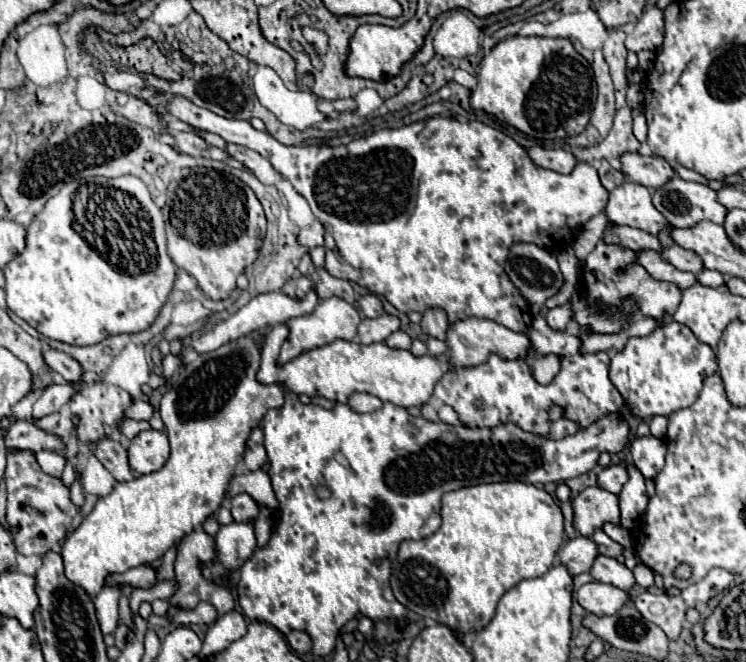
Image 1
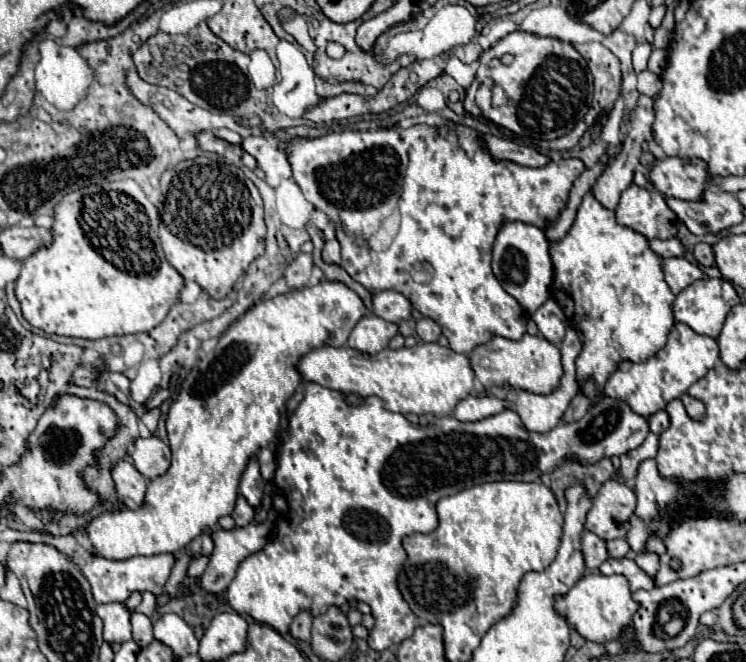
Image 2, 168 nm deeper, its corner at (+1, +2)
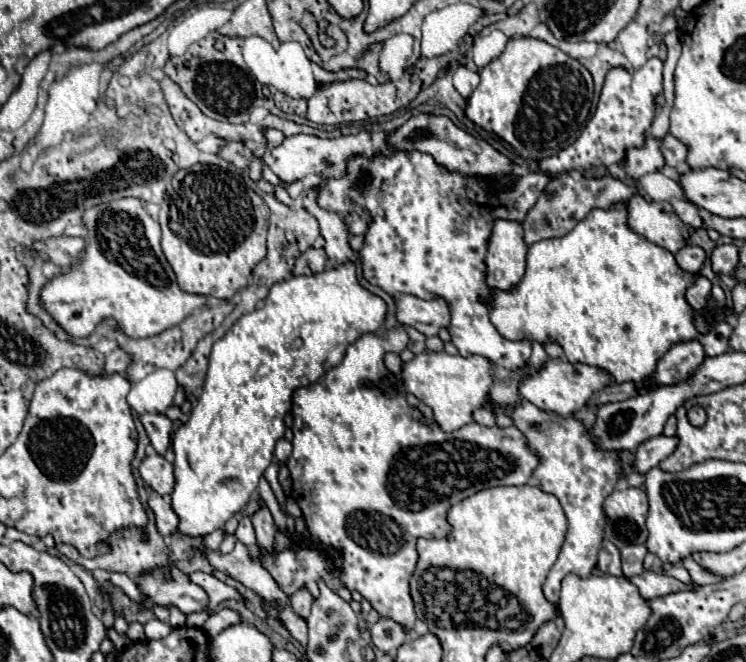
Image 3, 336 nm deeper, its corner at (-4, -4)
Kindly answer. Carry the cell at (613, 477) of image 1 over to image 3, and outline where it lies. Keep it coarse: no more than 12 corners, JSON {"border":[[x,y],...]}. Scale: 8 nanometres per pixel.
{"border":[[676,436],[640,444],[634,470],[646,474],[676,450]]}

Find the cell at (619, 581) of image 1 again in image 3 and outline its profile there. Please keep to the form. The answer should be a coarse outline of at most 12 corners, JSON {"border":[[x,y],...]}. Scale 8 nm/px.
{"border":[[644,570],[628,578],[640,596],[652,600],[692,588],[668,574]]}

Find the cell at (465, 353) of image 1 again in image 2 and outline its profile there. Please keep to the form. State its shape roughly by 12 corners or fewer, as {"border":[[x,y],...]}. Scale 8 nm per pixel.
{"border":[[543,336],[493,338],[471,354],[487,390],[551,394],[561,354]]}

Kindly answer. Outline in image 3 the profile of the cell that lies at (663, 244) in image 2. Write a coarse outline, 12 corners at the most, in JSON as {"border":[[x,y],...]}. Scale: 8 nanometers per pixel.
{"border":[[684,246],[674,254],[676,264],[690,274],[700,272],[706,252]]}

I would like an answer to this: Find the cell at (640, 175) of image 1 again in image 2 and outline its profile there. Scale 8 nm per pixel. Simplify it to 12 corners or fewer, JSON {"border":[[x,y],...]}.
{"border":[[701,158],[657,160],[655,190],[689,202],[703,198],[711,174]]}

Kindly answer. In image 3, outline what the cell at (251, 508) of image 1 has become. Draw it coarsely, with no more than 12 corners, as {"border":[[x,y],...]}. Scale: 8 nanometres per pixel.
{"border":[[248,516],[240,520],[236,538],[254,548],[256,536]]}

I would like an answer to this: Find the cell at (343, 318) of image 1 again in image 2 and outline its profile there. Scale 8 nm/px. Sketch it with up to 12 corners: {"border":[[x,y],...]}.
{"border":[[343,282],[261,300],[187,372],[169,470],[91,520],[103,558],[175,554],[233,512],[297,362],[367,312]]}

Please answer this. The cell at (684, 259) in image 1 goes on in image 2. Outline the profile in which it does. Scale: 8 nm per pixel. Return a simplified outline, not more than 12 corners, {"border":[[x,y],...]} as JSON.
{"border":[[697,244],[693,254],[701,266],[715,266],[711,244]]}

